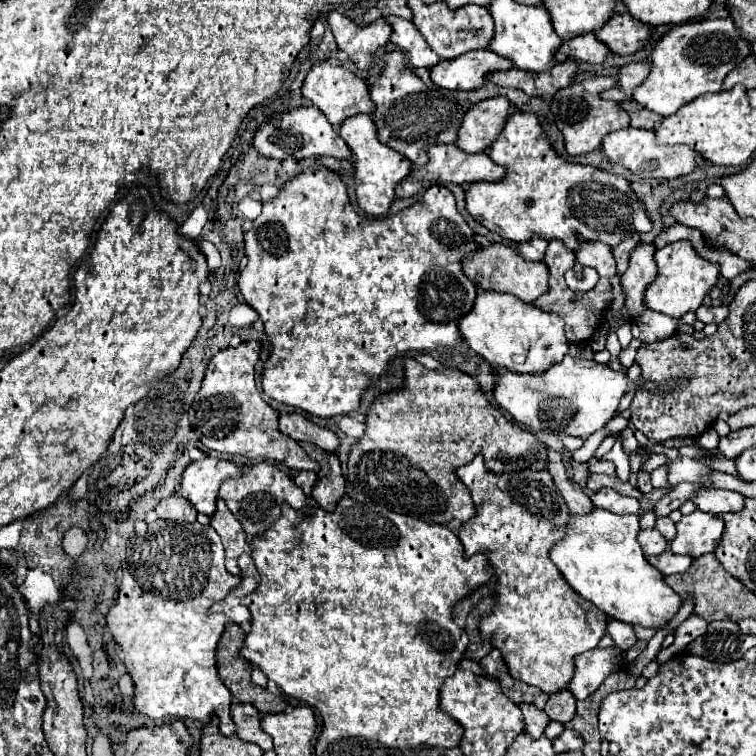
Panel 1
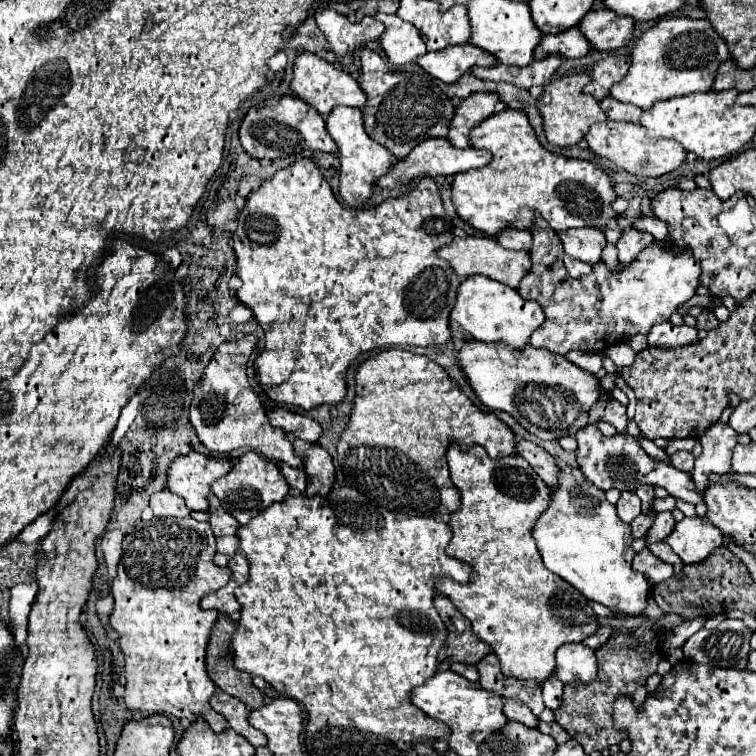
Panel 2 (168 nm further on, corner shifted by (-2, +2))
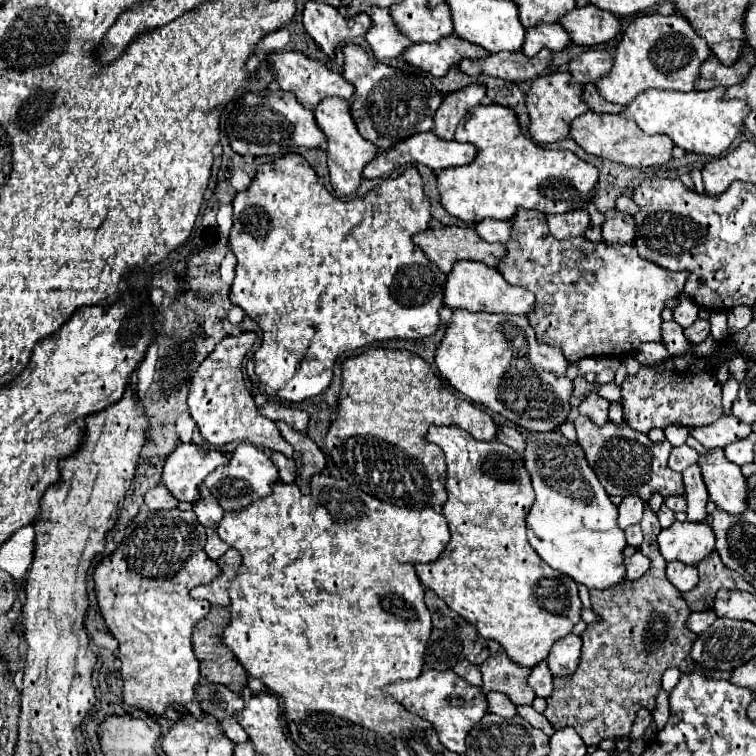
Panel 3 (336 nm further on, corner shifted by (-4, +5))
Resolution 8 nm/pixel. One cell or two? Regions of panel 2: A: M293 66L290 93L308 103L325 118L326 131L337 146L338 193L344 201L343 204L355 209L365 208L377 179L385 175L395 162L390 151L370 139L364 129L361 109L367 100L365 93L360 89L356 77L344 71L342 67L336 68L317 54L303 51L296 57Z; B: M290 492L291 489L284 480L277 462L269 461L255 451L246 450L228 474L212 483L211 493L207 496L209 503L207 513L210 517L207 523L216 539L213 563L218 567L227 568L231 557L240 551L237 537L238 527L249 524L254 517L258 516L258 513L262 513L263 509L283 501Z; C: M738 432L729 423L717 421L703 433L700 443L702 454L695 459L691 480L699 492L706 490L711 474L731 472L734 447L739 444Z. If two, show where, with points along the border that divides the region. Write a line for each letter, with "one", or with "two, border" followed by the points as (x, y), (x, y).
A: two, border (360, 109), (354, 106), (338, 104), (329, 111), (325, 118)
B: two, border (211, 491), (221, 506), (239, 525)
C: one

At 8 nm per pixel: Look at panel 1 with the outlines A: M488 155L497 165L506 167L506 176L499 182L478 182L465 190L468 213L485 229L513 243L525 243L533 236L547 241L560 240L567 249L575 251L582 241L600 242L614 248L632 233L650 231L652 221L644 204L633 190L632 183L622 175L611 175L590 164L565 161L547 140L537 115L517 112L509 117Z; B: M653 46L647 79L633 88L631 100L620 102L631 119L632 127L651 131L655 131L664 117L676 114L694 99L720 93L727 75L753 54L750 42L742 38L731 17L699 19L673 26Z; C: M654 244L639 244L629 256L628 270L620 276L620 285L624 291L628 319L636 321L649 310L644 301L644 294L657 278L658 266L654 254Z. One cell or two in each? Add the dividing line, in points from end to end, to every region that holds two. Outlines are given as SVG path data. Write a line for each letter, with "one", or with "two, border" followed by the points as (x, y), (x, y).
A: one
B: two, border (631, 100), (648, 109), (664, 116)
C: one

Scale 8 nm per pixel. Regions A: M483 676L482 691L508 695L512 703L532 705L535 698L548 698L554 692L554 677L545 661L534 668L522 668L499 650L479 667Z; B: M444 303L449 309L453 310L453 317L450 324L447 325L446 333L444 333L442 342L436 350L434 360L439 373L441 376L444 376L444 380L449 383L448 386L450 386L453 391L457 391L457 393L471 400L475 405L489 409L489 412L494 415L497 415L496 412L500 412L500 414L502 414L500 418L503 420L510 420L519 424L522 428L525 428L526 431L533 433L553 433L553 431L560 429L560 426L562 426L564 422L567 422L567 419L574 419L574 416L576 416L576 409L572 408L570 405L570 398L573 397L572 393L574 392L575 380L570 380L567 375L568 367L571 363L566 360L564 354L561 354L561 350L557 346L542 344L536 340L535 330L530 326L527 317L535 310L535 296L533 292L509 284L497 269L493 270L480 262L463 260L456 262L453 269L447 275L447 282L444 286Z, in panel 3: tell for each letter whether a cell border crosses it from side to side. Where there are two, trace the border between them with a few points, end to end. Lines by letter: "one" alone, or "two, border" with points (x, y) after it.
A: two, border (531, 669), (528, 682), (537, 696)
B: two, border (453, 310), (466, 309), (473, 312), (523, 314), (526, 317)

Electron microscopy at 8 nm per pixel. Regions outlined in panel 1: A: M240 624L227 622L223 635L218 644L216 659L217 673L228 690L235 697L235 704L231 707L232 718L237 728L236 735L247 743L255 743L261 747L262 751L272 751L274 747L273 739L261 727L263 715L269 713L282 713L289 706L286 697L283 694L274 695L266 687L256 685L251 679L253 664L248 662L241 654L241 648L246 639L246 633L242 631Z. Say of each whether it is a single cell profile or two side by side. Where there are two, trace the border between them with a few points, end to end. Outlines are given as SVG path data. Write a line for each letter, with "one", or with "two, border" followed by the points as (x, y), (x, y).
A: two, border (236, 701), (249, 702), (263, 714)

